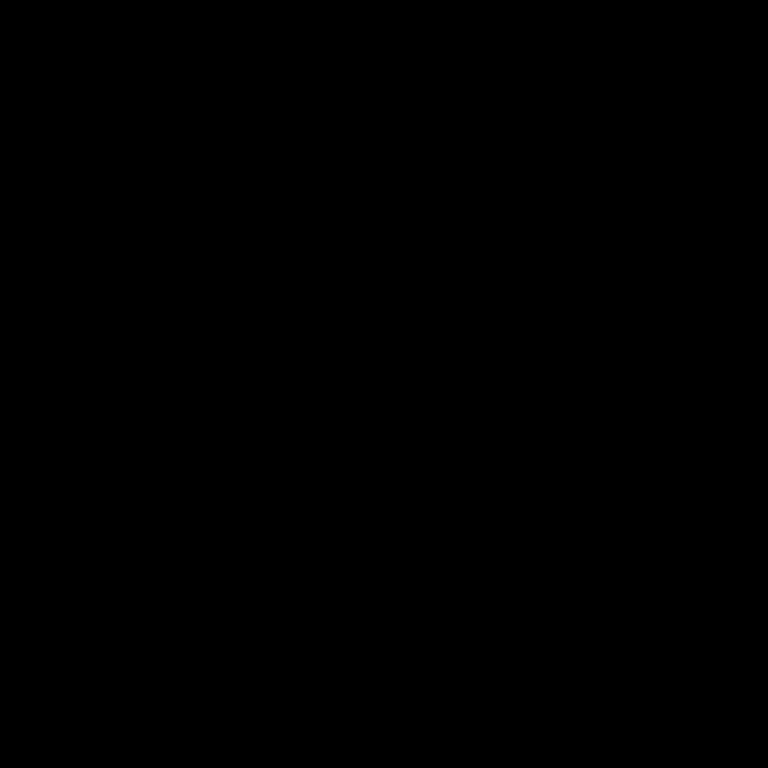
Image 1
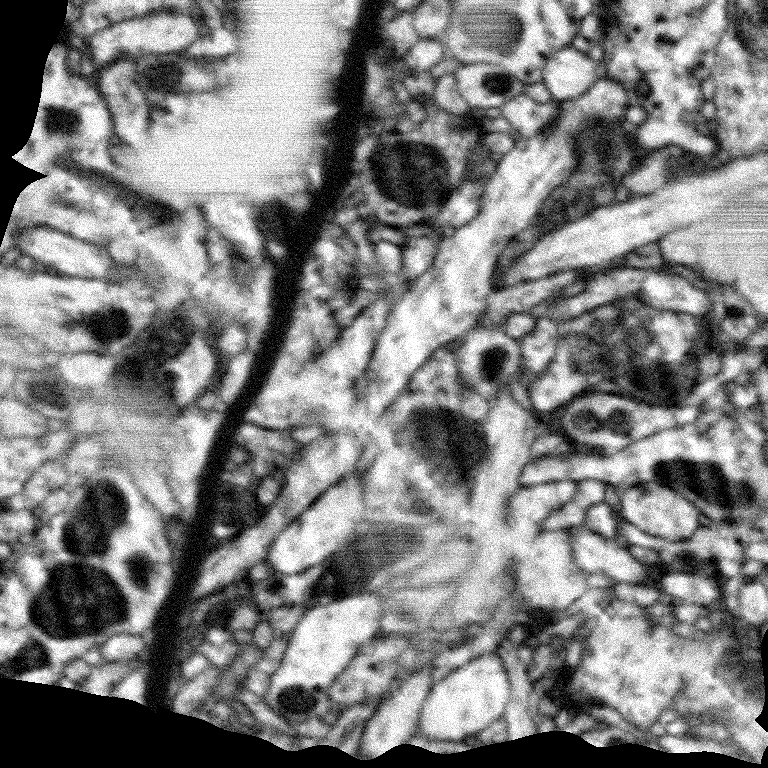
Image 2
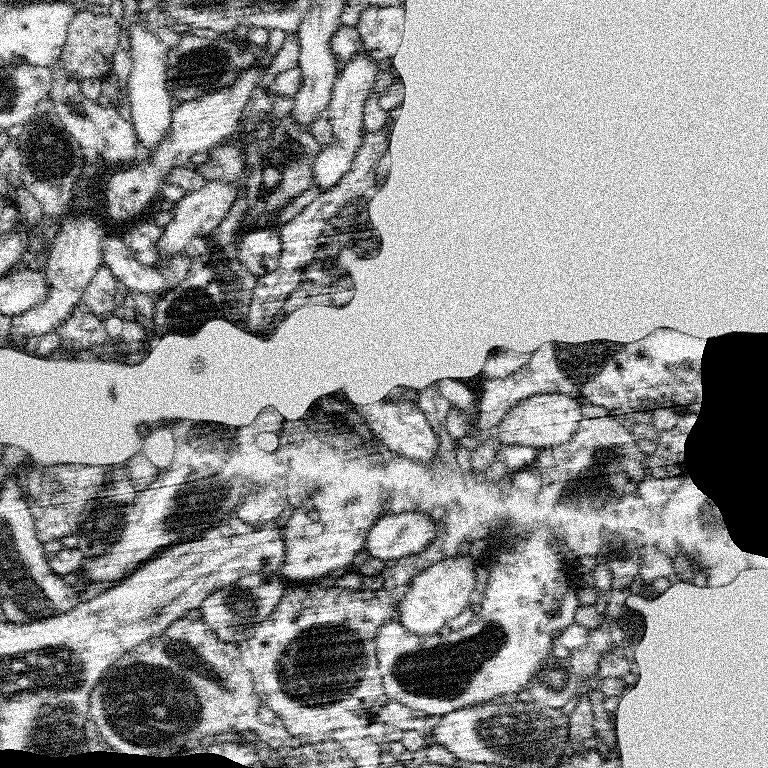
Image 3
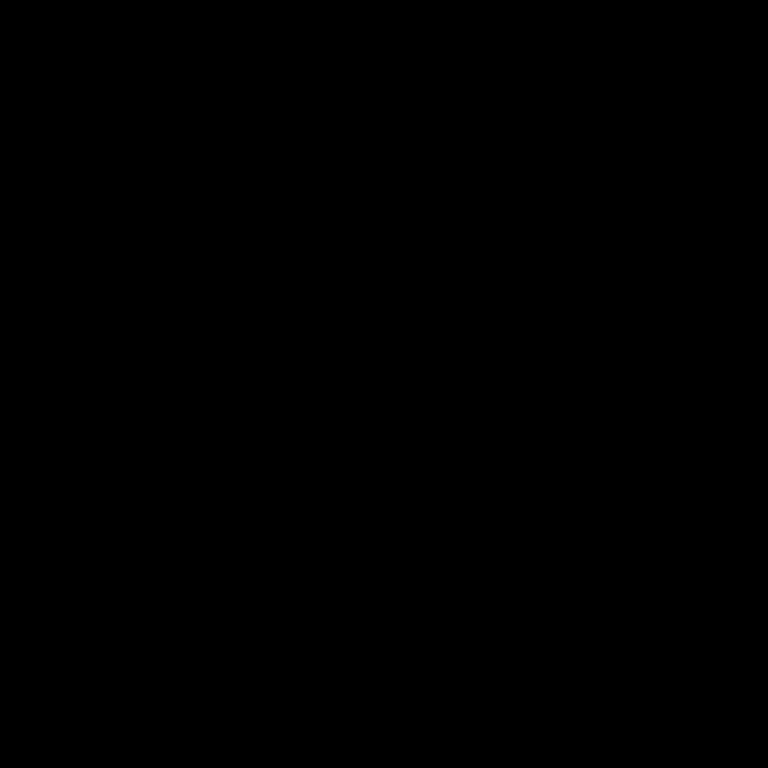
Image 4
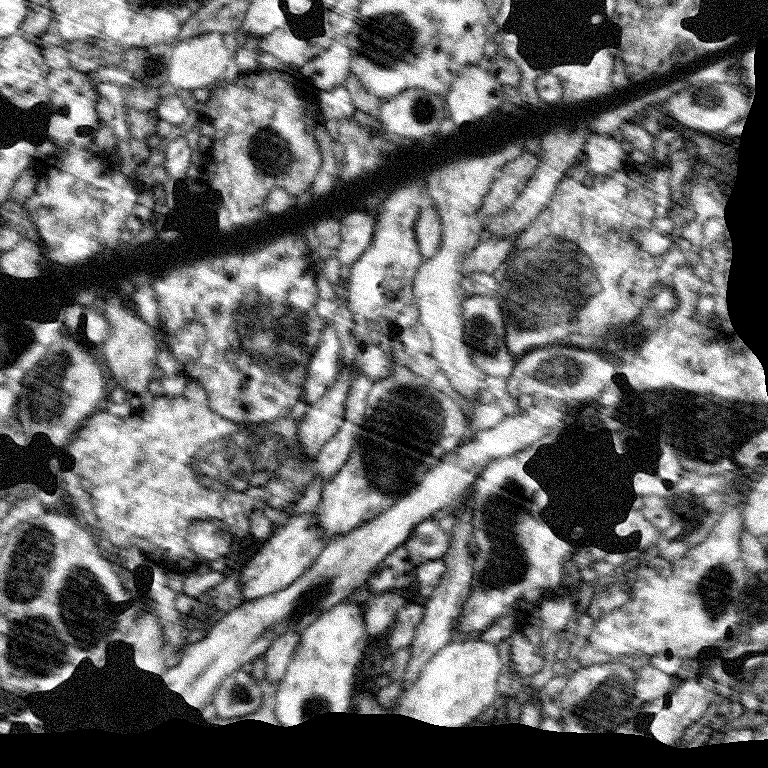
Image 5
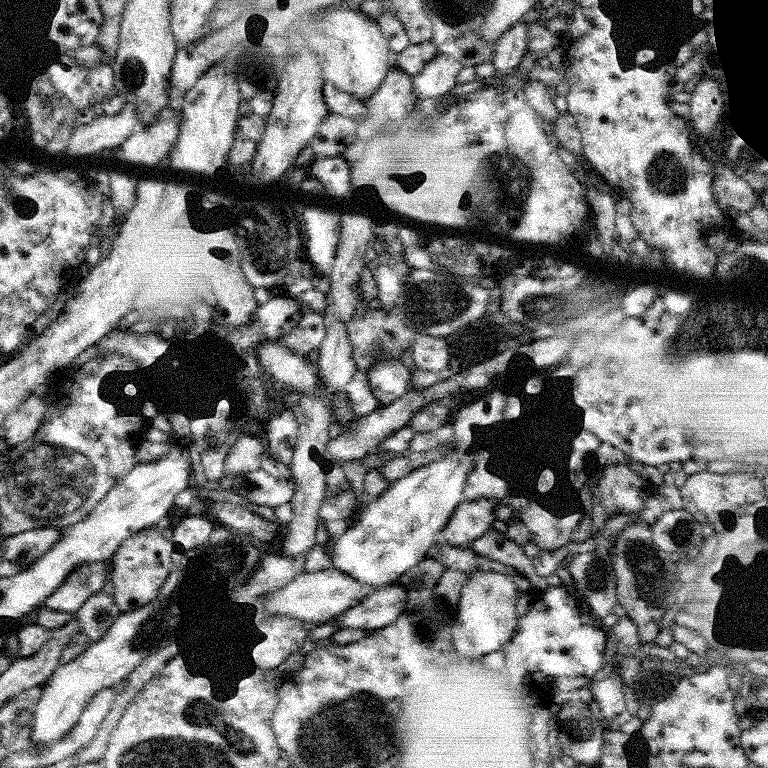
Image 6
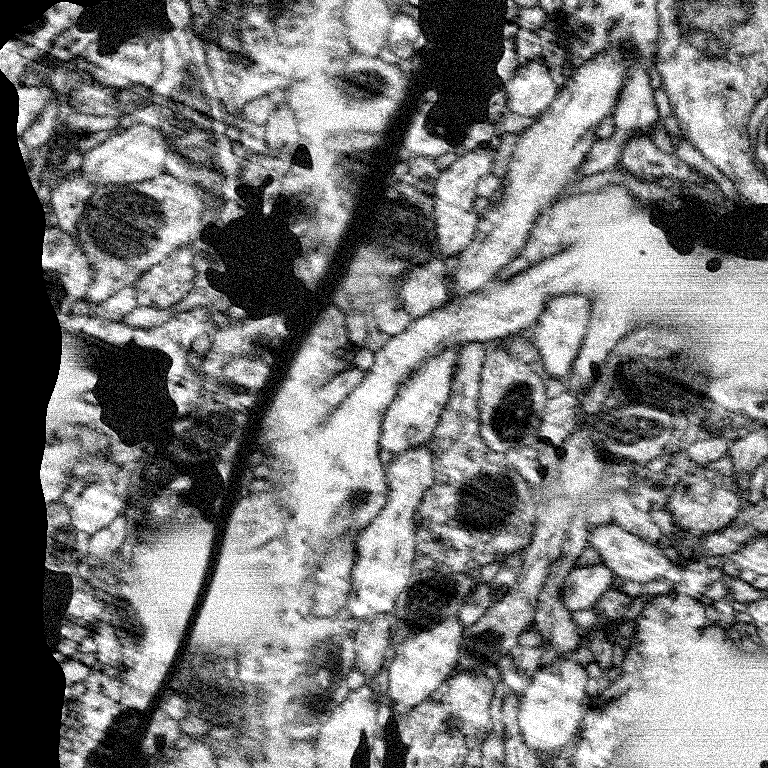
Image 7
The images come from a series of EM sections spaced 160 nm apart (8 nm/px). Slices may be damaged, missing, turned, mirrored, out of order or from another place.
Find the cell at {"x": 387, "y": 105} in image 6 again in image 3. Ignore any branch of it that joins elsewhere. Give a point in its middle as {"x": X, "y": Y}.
{"x": 355, "y": 81}

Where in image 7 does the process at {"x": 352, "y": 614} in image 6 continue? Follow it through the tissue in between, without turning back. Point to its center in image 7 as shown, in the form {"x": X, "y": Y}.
{"x": 584, "y": 587}

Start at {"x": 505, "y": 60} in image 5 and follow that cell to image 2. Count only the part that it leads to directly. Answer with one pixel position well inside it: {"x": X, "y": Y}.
{"x": 589, "y": 40}

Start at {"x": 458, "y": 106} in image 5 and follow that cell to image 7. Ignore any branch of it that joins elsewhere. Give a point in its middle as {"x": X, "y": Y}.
{"x": 531, "y": 90}

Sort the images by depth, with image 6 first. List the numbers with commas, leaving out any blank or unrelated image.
6, 3, 7, 2, 5

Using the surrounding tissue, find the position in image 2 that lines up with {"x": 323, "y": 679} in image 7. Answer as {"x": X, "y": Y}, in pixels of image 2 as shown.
{"x": 240, "y": 596}

